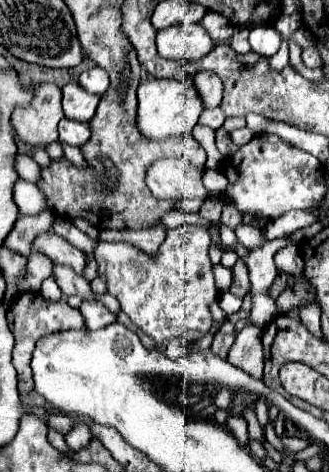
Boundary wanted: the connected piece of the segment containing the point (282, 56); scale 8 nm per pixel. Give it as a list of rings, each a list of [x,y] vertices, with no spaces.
[[[282,38],[280,50],[274,56],[270,56],[270,66],[272,68],[284,68],[288,64],[288,56],[290,56],[290,46],[288,46],[288,40]]]

